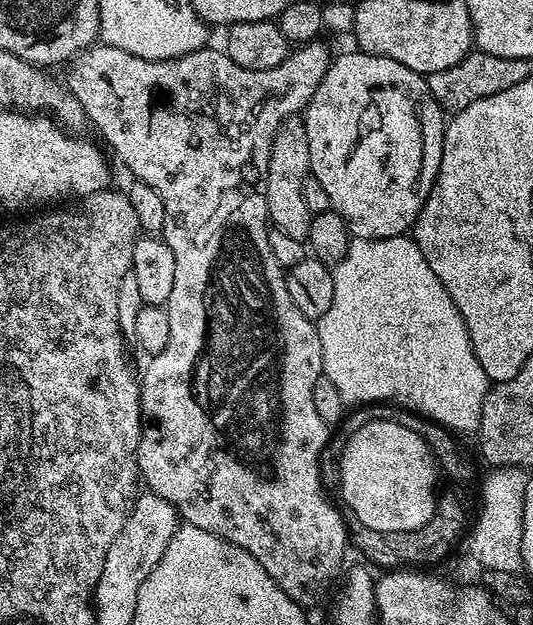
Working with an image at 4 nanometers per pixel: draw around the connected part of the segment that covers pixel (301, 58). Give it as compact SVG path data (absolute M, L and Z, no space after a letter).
M314 40L298 45L275 68L252 70L239 68L235 60L231 60L224 49L206 48L184 54L178 58L167 60L143 60L131 52L123 52L123 48L94 44L84 50L68 63L69 82L67 88L79 100L90 127L94 126L105 137L110 148L117 153L117 158L133 173L136 181L147 184L159 192L163 199L163 228L160 237L165 239L167 248L175 255L175 285L171 288L171 296L167 303L169 319L171 320L171 337L167 340L167 348L163 352L152 355L148 359L149 367L139 378L141 387L141 417L143 429L137 445L137 469L142 483L145 482L150 491L166 500L177 509L182 523L203 528L203 532L211 532L239 548L243 548L265 571L287 592L291 600L295 600L303 608L310 608L325 593L328 595L334 589L335 583L342 577L345 562L345 546L347 548L347 531L341 511L336 505L329 503L327 490L321 483L321 463L323 455L331 442L331 428L319 417L315 409L315 380L323 377L321 361L323 348L319 344L317 322L303 316L299 308L295 308L295 300L291 300L291 292L287 292L285 271L275 264L275 256L269 243L269 213L265 199L265 177L271 152L271 140L284 118L292 114L301 114L308 106L311 96L315 96L315 88L323 80L331 61L331 53L324 46L324 41Z

